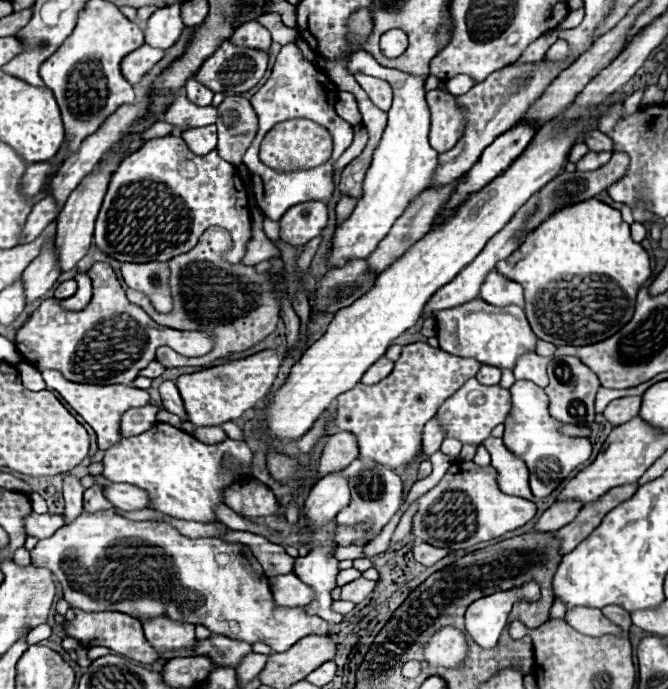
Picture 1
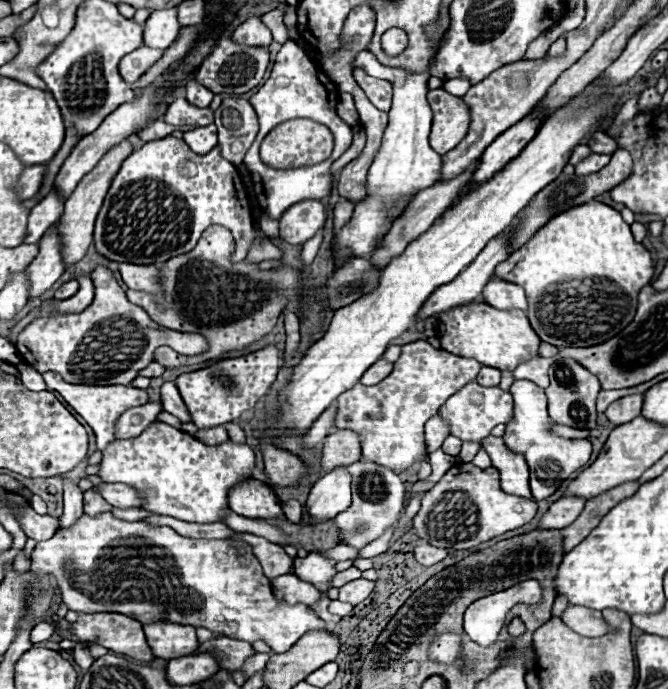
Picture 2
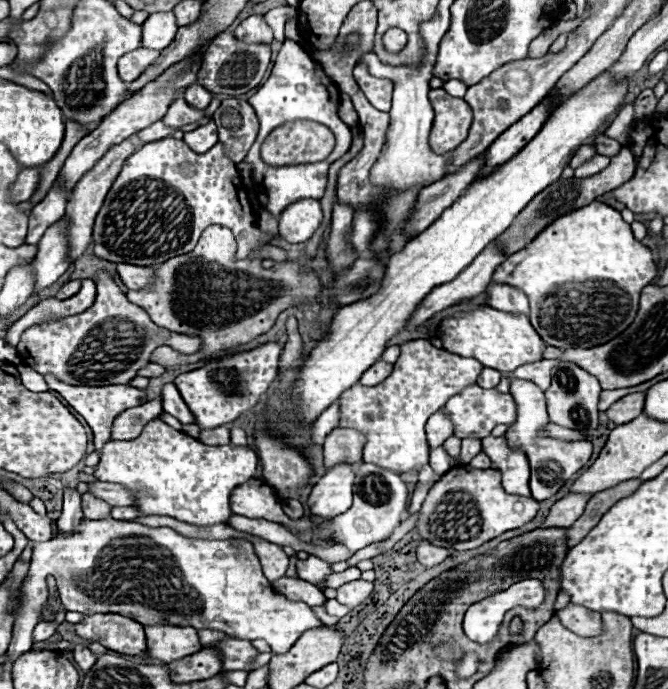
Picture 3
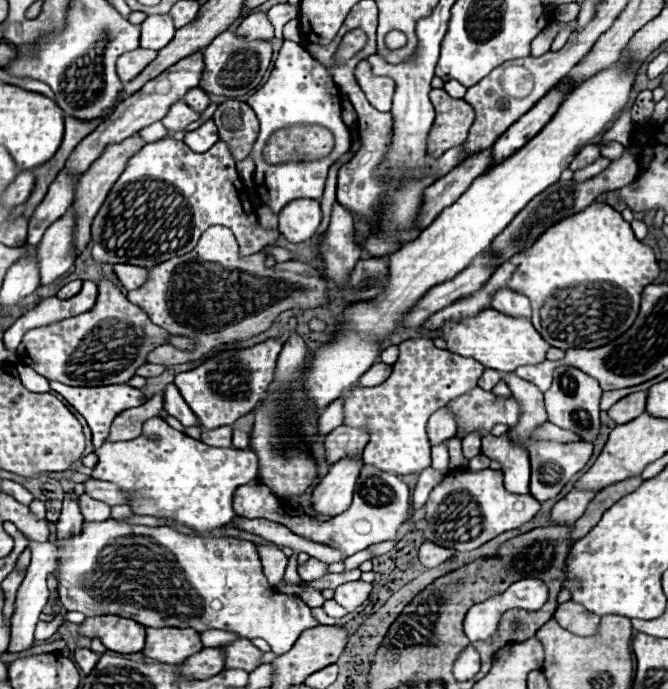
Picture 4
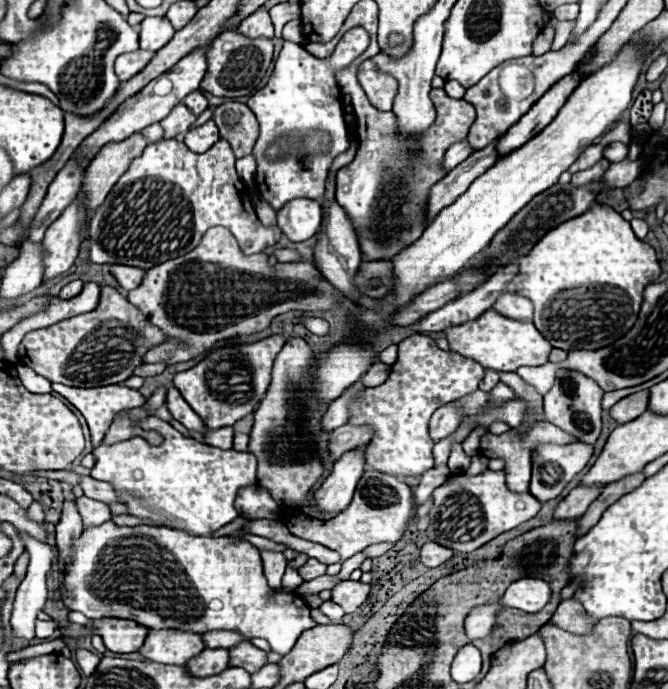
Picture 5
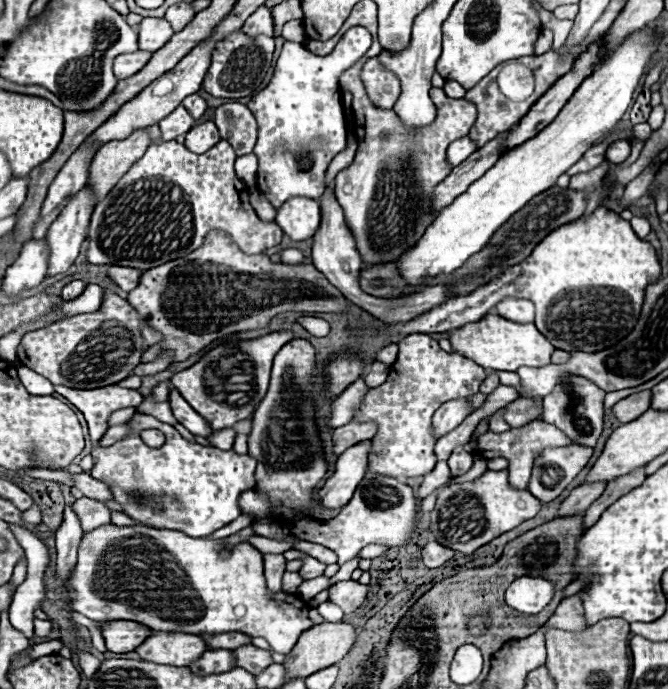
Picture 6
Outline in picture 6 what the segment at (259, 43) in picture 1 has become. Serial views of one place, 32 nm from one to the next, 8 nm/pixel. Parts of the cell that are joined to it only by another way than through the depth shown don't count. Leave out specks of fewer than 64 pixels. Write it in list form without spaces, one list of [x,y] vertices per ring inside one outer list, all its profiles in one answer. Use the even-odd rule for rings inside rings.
[[[260,6],[244,24],[242,24],[242,32],[250,34],[252,38],[256,34],[266,34],[266,36],[274,36],[272,32],[272,16],[270,10],[266,6]]]

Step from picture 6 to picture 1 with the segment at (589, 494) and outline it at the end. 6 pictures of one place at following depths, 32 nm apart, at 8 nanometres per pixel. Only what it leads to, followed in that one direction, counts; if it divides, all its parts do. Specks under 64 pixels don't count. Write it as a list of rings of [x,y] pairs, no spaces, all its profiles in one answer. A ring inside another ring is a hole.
[[[556,502],[556,504],[552,504],[540,516],[540,520],[536,522],[534,532],[554,532],[554,530],[560,530],[562,526],[570,524],[576,518],[580,508],[582,508],[580,502]]]

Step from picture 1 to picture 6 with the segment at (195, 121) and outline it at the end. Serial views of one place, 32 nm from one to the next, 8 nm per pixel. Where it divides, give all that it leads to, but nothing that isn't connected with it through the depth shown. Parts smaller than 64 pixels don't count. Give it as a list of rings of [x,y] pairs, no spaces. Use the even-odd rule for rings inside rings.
[[[180,104],[178,108],[174,108],[174,112],[170,112],[162,122],[160,122],[160,130],[162,130],[162,140],[174,140],[180,134],[186,134],[194,124],[194,118],[190,116],[190,112]]]

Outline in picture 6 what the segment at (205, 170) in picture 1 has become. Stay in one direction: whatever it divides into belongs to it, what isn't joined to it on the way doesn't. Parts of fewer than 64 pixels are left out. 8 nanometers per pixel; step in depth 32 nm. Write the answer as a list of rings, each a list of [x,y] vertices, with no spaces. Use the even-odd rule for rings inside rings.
[[[220,140],[206,154],[194,154],[186,150],[184,144],[174,142],[154,142],[146,148],[146,154],[130,166],[130,170],[120,178],[120,182],[110,190],[110,194],[100,202],[90,220],[88,230],[88,262],[90,264],[112,264],[128,266],[138,270],[150,270],[164,262],[182,258],[202,246],[208,230],[222,228],[238,244],[244,254],[260,254],[266,248],[280,244],[282,230],[278,226],[262,222],[250,202],[246,200],[246,186],[234,172],[234,150],[226,140]]]

